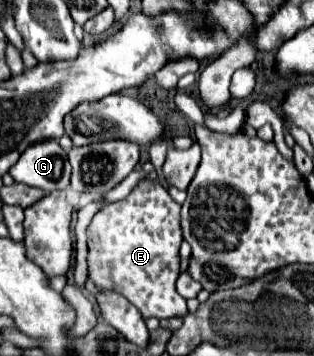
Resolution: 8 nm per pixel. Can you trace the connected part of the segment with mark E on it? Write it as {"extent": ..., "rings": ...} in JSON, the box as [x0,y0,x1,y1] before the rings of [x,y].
{"extent":[87,179,187,319],"rings":[[[143,179],[125,199],[103,207],[87,227],[87,247],[89,247],[89,273],[97,287],[111,289],[127,297],[143,315],[143,319],[171,319],[185,317],[187,303],[175,291],[175,281],[181,273],[179,267],[179,245],[183,241],[181,225],[179,225],[181,205],[171,199],[171,195],[161,187],[161,183],[153,183],[151,179]]]}

